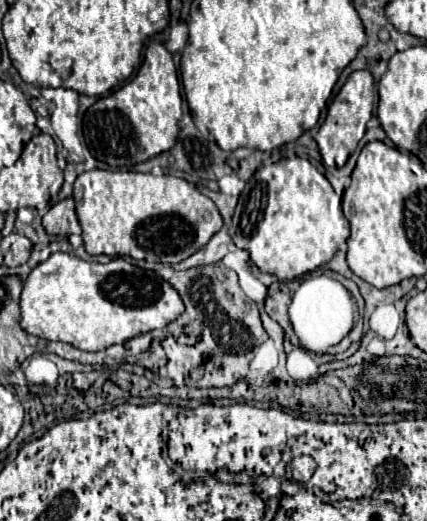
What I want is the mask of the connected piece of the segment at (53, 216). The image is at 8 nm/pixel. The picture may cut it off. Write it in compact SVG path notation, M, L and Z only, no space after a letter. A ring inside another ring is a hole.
M66 198L54 204L42 218L42 224L48 234L82 234L80 222L76 218L74 198Z

